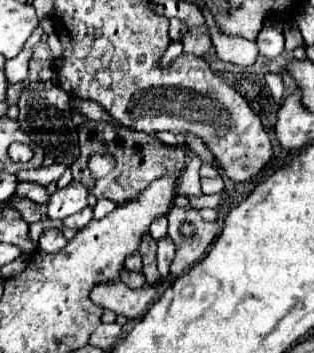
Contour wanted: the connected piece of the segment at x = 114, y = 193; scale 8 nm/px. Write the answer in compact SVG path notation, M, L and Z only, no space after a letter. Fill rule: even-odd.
M87 119L81 125L81 131L79 131L79 147L81 147L81 157L77 161L73 161L73 165L71 165L73 179L83 183L97 199L113 199L117 203L125 203L127 197L129 199L137 197L137 193L143 191L157 177L163 177L169 171L185 167L185 151L183 151L181 145L165 145L149 133L133 131L133 129L127 129L127 127L115 127L115 125L105 123L105 121ZM97 151L111 153L117 161L115 171L105 179L91 177L91 173L87 169L89 155L97 153Z

